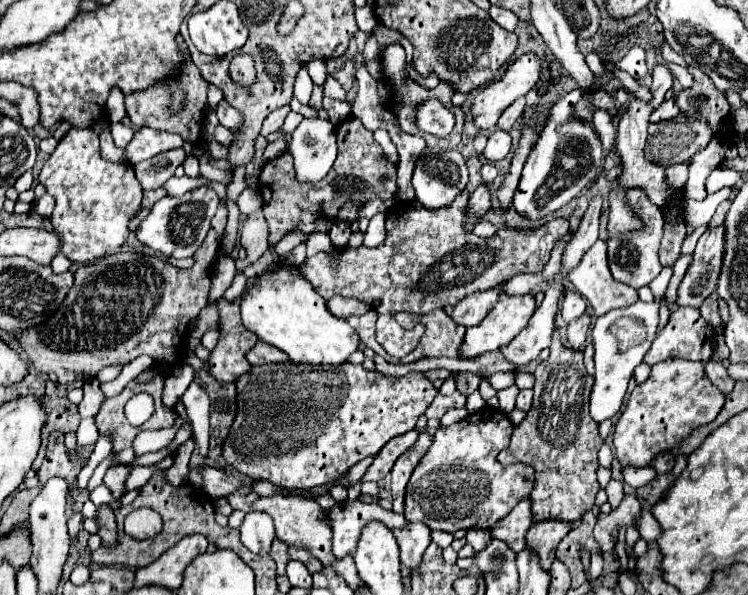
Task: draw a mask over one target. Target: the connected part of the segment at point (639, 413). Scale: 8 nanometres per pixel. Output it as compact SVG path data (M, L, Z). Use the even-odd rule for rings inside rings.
M668 359L658 363L656 367L651 367L648 381L644 385L638 385L630 393L628 405L618 419L614 431L614 447L618 461L622 465L634 467L650 465L656 455L668 453L696 427L714 421L724 407L724 399L726 395L722 395L718 387L714 387L710 379L706 379L702 363ZM654 375L658 377L654 379Z

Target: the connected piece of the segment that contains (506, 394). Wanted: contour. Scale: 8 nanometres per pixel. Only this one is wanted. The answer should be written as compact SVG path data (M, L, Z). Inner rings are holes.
M512 385L512 387L508 387L508 389L502 389L502 391L498 391L498 409L504 413L504 415L510 415L510 411L514 409L514 401L516 401L516 395L518 395L518 387L516 385Z

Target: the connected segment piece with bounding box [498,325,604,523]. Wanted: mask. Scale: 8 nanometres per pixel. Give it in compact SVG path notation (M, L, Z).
M558 325L552 335L552 345L550 345L550 357L548 361L540 363L536 373L536 385L534 385L534 405L526 413L526 419L514 427L510 447L508 447L508 457L498 457L500 463L526 463L534 467L536 483L534 491L530 493L532 501L532 521L548 521L548 519L558 519L566 523L576 523L584 511L594 507L594 497L600 489L596 481L596 469L598 469L598 449L604 443L604 439L598 435L598 423L590 417L588 413L588 395L592 391L594 377L586 373L584 361L582 361L582 351L568 349L564 339L558 333Z

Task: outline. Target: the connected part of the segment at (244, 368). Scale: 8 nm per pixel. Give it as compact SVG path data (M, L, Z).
M240 299L234 303L218 301L218 329L220 339L206 361L206 371L222 383L236 381L240 375L250 371L246 351L258 341L256 335L246 331L240 323Z

